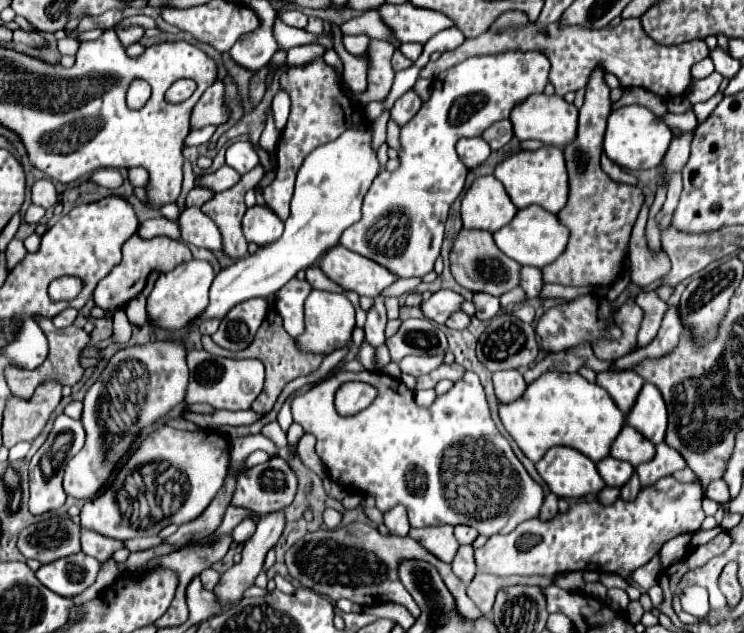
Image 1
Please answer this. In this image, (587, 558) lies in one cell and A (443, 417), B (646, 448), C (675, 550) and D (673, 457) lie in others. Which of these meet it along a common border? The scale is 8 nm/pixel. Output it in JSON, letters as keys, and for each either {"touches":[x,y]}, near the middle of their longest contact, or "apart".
{"A":{"touches":[514,527]},"B":"apart","C":{"touches":[673,538]},"D":{"touches":[657,480]}}

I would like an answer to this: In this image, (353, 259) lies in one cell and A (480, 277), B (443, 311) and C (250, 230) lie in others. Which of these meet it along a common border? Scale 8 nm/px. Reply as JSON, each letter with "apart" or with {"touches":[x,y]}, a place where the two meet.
{"A":"apart","B":"apart","C":"apart"}

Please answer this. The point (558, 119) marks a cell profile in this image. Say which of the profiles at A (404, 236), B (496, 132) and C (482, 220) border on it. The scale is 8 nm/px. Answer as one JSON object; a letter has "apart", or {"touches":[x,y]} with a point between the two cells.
{"A":{"touches":[523,101]},"B":{"touches":[512,126]},"C":"apart"}

